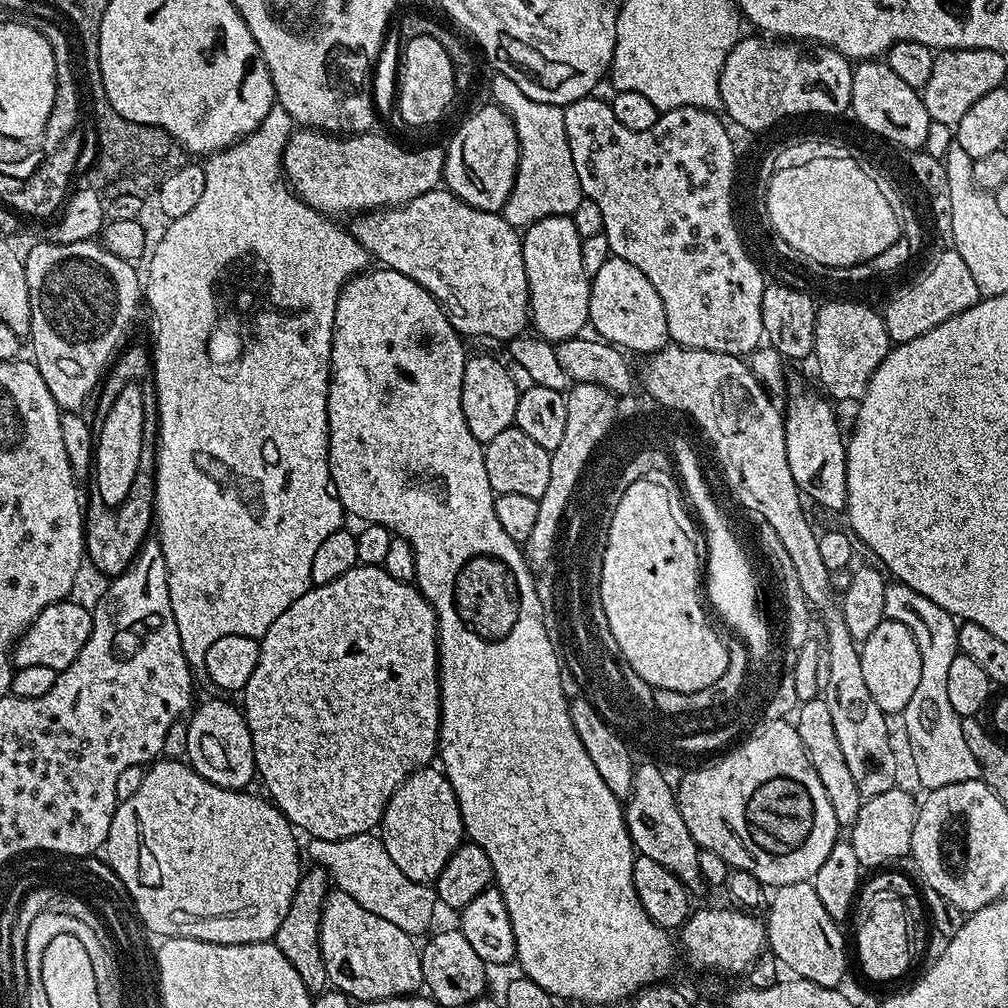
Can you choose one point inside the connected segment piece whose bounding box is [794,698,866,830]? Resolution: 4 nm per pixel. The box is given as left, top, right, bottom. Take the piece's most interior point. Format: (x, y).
(814, 724)

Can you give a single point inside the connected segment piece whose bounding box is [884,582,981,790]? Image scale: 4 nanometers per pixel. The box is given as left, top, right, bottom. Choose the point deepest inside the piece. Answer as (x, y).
(942, 758)

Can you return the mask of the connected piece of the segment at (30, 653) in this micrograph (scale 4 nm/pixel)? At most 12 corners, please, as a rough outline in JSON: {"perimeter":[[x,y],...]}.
{"perimeter":[[75,599],[46,606],[16,641],[16,668],[64,674],[92,636]]}

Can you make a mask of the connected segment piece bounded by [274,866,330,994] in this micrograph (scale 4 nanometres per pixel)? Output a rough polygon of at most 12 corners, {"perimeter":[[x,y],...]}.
{"perimeter":[[303,873],[274,943],[309,994],[329,987],[320,923],[330,877]]}

